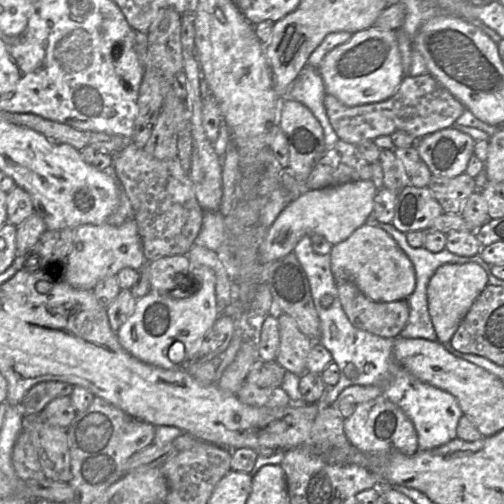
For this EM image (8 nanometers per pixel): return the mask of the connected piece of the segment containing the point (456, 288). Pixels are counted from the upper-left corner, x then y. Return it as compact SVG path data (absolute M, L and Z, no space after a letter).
M474 262L447 263L435 271L427 286L427 300L429 314L440 343L450 343L461 321L488 284L487 273Z

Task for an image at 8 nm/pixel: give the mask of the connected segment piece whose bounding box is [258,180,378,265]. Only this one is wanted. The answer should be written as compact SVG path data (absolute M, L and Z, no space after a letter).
M359 180L304 192L284 208L269 228L258 248L259 262L271 264L288 255L307 235L323 236L332 245L346 240L372 214L377 191L372 180Z

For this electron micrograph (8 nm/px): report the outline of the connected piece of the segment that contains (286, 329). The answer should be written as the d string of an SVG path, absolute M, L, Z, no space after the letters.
M281 314L278 318L280 344L276 361L287 371L302 376L306 371L313 341L297 327L293 318Z

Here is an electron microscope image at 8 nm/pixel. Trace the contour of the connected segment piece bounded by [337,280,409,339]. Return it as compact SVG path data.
M337 281L338 296L349 321L360 330L395 339L409 320L406 300L375 302L351 281Z

